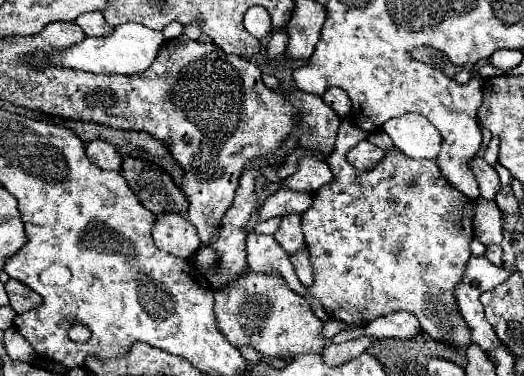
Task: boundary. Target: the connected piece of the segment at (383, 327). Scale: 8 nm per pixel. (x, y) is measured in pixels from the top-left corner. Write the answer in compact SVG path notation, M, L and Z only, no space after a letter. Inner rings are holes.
M396 311L396 313L390 313L390 315L384 315L384 317L378 317L362 327L356 327L356 329L350 329L350 331L340 331L336 337L332 337L334 343L342 343L342 341L348 341L348 339L358 339L358 337L364 337L370 335L370 337L396 337L396 339L412 339L416 333L420 331L420 323L418 319L408 313L408 311Z

